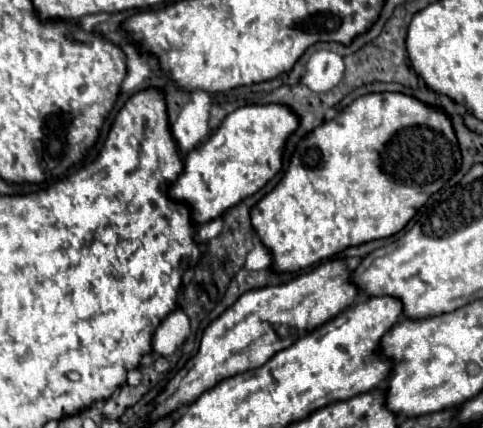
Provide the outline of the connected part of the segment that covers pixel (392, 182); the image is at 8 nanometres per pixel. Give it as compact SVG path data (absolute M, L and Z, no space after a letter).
M402 92L366 94L354 100L354 108L350 104L334 120L324 122L300 140L290 158L288 172L278 186L250 210L252 226L262 244L272 252L274 270L298 272L336 256L348 246L396 234L460 166L462 154L458 138L444 108Z

